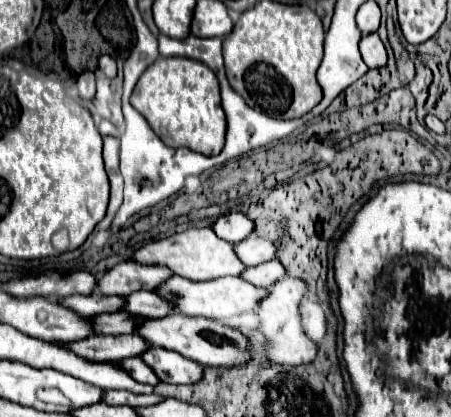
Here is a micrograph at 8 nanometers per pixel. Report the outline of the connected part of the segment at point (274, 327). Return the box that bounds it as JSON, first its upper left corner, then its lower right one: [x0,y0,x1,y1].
[257,278,317,366]

